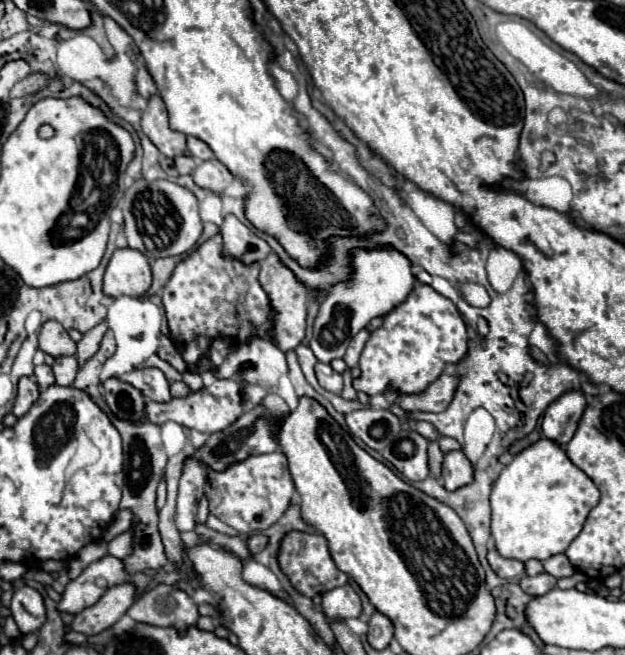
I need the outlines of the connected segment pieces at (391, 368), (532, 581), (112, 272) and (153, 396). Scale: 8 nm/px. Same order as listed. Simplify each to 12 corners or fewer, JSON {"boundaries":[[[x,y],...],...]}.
{"boundaries":[[[417,282],[371,332],[353,388],[421,394],[467,354],[457,306]],[[545,572],[519,580],[527,594],[543,596],[557,586]],[[133,248],[113,252],[103,278],[111,298],[143,296],[149,260]],[[157,368],[117,376],[147,400],[169,402],[169,382]]]}

